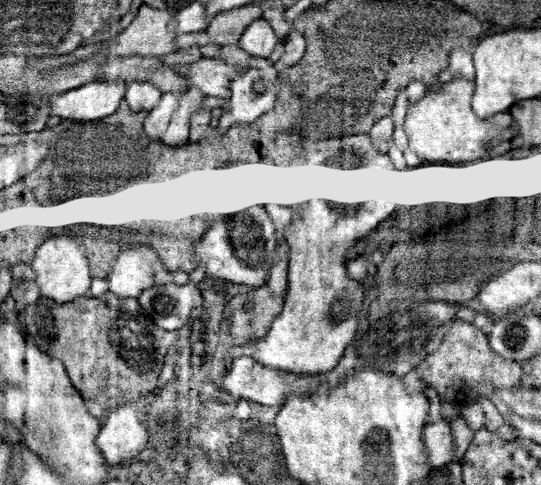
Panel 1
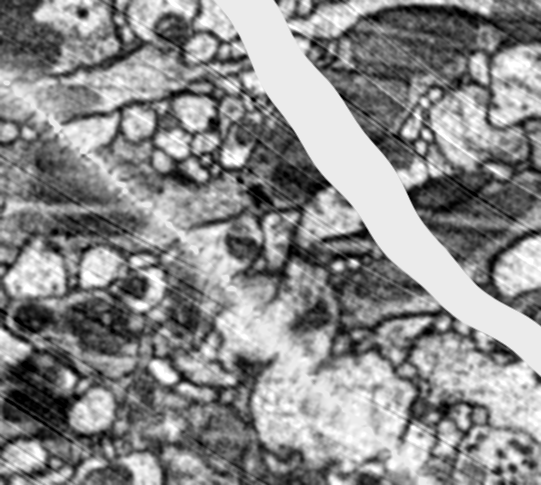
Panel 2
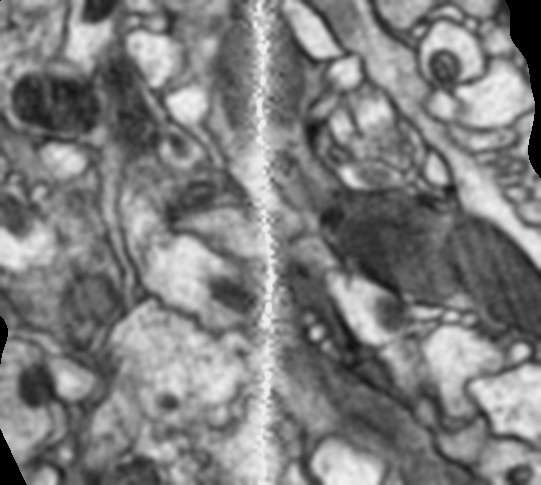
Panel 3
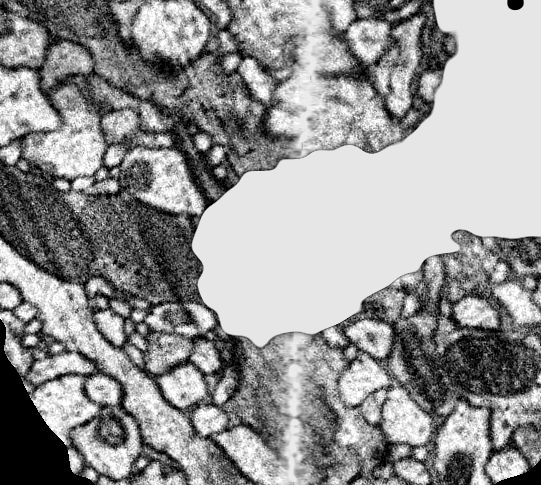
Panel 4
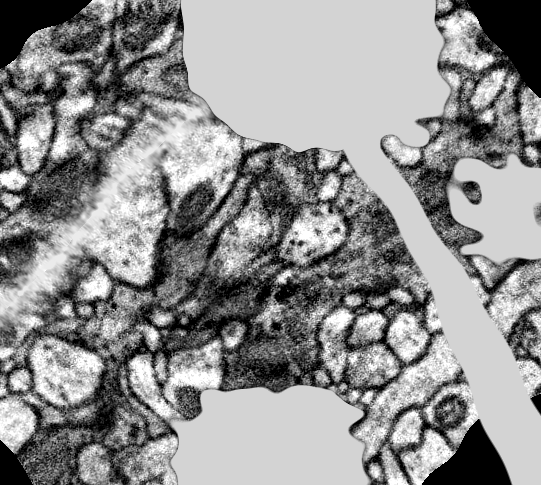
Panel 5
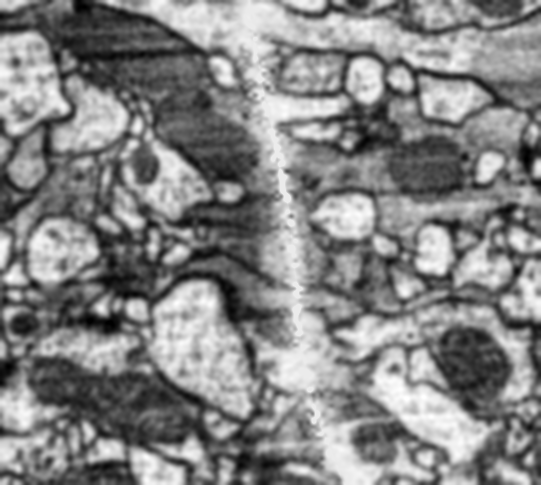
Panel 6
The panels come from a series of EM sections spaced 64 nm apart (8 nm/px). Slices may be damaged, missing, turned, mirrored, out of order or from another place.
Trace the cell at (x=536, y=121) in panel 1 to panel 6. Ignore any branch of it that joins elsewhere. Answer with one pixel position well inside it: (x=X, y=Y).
(x=28, y=169)

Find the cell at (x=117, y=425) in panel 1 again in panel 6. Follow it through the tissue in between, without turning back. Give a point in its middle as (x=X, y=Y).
(x=423, y=367)

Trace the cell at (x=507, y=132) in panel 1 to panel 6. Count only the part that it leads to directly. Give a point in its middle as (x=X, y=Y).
(x=100, y=119)

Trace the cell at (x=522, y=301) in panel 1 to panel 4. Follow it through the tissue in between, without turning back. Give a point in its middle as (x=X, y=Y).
(x=175, y=31)

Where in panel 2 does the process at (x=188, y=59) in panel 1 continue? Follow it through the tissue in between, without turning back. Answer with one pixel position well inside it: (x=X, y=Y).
(x=202, y=87)

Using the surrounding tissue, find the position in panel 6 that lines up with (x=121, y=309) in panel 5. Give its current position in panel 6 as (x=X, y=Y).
(x=146, y=281)

